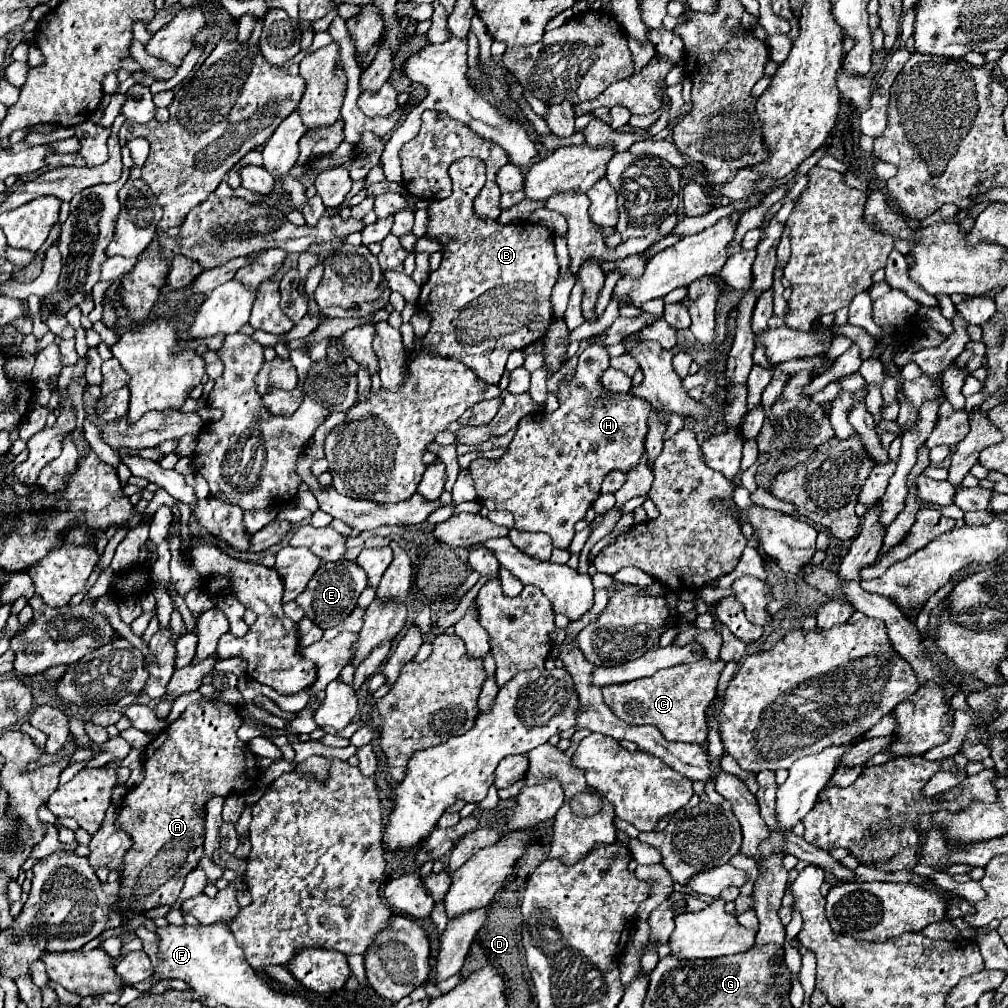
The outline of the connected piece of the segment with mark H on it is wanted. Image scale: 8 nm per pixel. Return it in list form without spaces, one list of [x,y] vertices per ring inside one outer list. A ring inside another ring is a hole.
[[[583,351],[583,355],[579,357],[579,365],[577,365],[577,373],[575,373],[575,379],[573,379],[573,383],[571,385],[563,385],[563,383],[559,383],[559,409],[555,411],[555,413],[531,413],[531,415],[525,415],[521,421],[519,421],[519,429],[517,429],[517,433],[515,433],[515,437],[513,437],[513,441],[511,441],[511,445],[509,445],[509,451],[503,455],[503,457],[499,457],[499,459],[477,459],[477,461],[473,461],[471,463],[471,467],[469,467],[469,471],[471,471],[471,475],[473,475],[473,481],[475,481],[475,489],[477,489],[477,495],[479,495],[479,499],[481,499],[481,505],[483,507],[487,507],[489,511],[493,511],[493,509],[505,509],[505,511],[511,511],[513,513],[513,517],[515,517],[515,529],[517,531],[531,531],[531,533],[537,533],[537,531],[541,531],[541,533],[547,533],[551,539],[553,539],[553,547],[569,547],[569,543],[571,543],[571,539],[573,539],[573,535],[575,535],[575,523],[579,521],[579,519],[583,519],[585,517],[585,513],[587,513],[587,509],[593,505],[593,501],[599,497],[599,489],[601,489],[601,481],[603,481],[603,477],[609,473],[609,471],[613,471],[613,469],[621,469],[621,471],[629,471],[629,469],[633,469],[637,463],[639,463],[639,459],[641,459],[641,455],[643,455],[643,439],[645,439],[645,435],[647,435],[647,415],[649,415],[649,403],[645,401],[645,399],[639,399],[639,397],[635,397],[633,393],[609,393],[603,385],[601,385],[601,381],[599,381],[599,377],[601,377],[601,373],[603,373],[603,369],[599,371],[599,363],[595,361],[595,355],[607,355],[607,351]]]

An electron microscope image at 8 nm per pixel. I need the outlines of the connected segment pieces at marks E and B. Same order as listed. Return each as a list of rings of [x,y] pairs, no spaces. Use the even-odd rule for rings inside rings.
[[[337,561],[337,563],[323,563],[313,579],[309,581],[307,589],[295,599],[299,607],[305,609],[305,615],[321,629],[335,627],[343,623],[351,611],[357,607],[357,599],[361,591],[367,587],[367,573],[353,561]]]
[[[477,157],[457,159],[449,167],[449,177],[453,183],[453,193],[443,201],[431,201],[431,205],[427,209],[429,211],[427,235],[437,239],[439,243],[443,243],[445,253],[443,253],[441,267],[429,275],[427,283],[421,287],[421,295],[419,295],[421,311],[429,313],[433,319],[431,329],[423,339],[423,345],[427,349],[431,349],[435,355],[439,353],[441,357],[451,357],[451,359],[465,363],[485,383],[499,383],[501,375],[505,371],[509,353],[543,339],[543,335],[553,319],[549,297],[551,297],[551,289],[555,287],[555,281],[559,277],[559,263],[557,263],[555,243],[553,243],[555,235],[547,227],[527,223],[527,221],[503,225],[495,219],[481,219],[473,209],[473,201],[479,195],[479,189],[483,189],[483,185],[485,185],[485,165]],[[495,285],[531,285],[531,289],[535,289],[535,313],[531,313],[531,321],[527,321],[527,325],[523,325],[523,329],[515,329],[515,333],[511,333],[511,337],[507,337],[507,341],[479,341],[479,345],[459,345],[459,341],[455,341],[455,317],[459,317],[459,313],[463,313],[463,309],[467,309],[467,305],[471,305],[471,301],[475,301],[475,297],[483,297],[483,293],[487,293],[487,289],[495,289]]]

